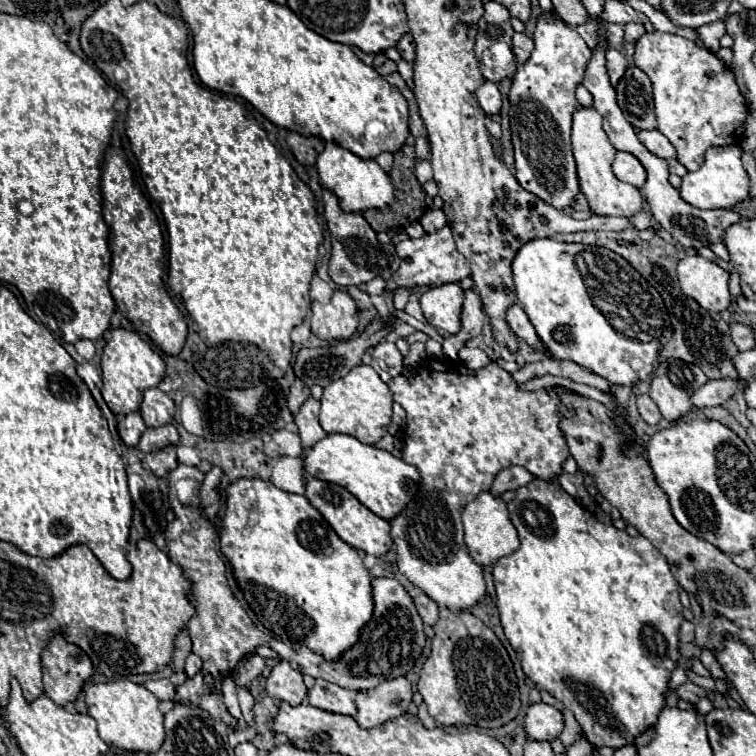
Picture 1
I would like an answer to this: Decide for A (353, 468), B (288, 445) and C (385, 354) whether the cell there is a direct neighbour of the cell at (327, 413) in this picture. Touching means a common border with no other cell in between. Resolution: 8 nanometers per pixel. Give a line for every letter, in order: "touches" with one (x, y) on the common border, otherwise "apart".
A: touches (352, 436)
B: apart
C: touches (378, 374)

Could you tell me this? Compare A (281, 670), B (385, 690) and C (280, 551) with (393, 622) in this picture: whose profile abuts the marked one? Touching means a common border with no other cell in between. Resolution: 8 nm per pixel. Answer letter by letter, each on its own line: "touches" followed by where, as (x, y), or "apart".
A: touches (292, 666)
B: touches (382, 681)
C: touches (347, 648)

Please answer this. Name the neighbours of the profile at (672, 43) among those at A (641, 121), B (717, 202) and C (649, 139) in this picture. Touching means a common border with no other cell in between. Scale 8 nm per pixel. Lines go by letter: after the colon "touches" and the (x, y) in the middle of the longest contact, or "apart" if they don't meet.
A: touches (652, 92)
B: touches (706, 151)
C: touches (668, 140)

